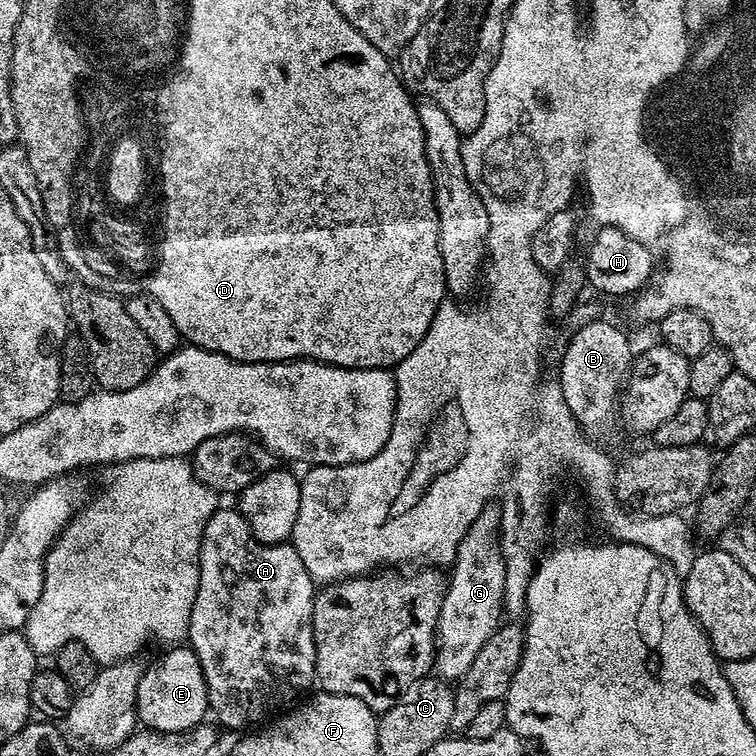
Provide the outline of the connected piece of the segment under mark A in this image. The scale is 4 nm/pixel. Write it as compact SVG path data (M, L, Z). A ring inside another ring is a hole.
M213 511L212 518L207 520L205 524L204 543L200 553L200 585L190 614L187 639L203 668L203 674L207 680L209 707L213 715L216 714L217 723L221 727L224 725L228 728L244 728L240 730L246 730L249 729L246 727L256 722L258 722L257 724L263 723L262 720L268 715L268 717L275 715L276 710L281 711L286 706L284 704L288 703L310 682L313 683L316 670L316 651L314 650L314 634L312 633L312 599L316 596L318 588L291 543L263 544L258 542L254 538L250 526L246 526L246 522L240 517L239 511Z

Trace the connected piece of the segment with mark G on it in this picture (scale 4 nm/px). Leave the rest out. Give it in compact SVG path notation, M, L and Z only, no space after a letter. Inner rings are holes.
M499 503L488 504L482 514L474 518L456 548L456 558L450 568L452 576L450 572L436 627L434 672L445 682L461 680L477 657L478 650L496 633L502 623L506 566L503 565L500 549L500 514Z

